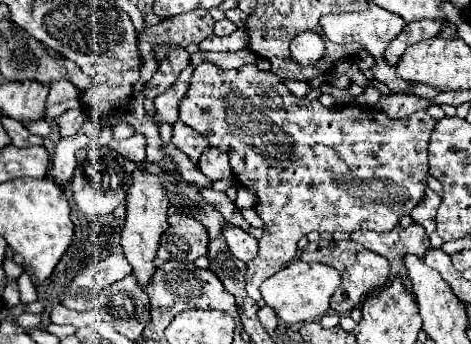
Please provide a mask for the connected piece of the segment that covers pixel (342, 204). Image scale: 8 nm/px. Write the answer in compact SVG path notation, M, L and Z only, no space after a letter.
M203 62L195 68L195 80L191 80L187 94L183 96L181 104L179 104L179 118L191 126L195 132L199 132L211 146L227 152L231 156L231 170L233 176L237 178L237 182L249 190L253 190L259 198L255 210L259 214L259 218L265 222L265 230L263 230L263 238L259 240L259 252L257 258L247 262L247 272L245 272L245 280L247 280L247 294L257 302L261 300L261 292L259 286L263 284L263 280L267 280L269 276L273 276L275 272L279 272L281 268L285 268L295 252L297 252L297 242L317 230L317 232L355 232L355 230L375 230L375 232L389 232L399 224L399 218L409 214L417 202L421 202L425 198L425 186L427 186L427 178L429 178L429 160L427 160L427 146L429 146L429 136L433 134L433 128L437 124L435 118L431 118L427 114L427 110L409 114L405 118L389 118L385 112L377 110L377 108L361 108L355 104L347 104L347 106L335 106L335 108L325 108L319 100L309 100L309 98L297 98L295 94L291 94L291 90L283 84L283 78L279 78L277 74L273 74L271 70L263 72L257 68L257 64L245 64L241 68L233 68L233 70L221 70L219 66L211 64L211 62Z

